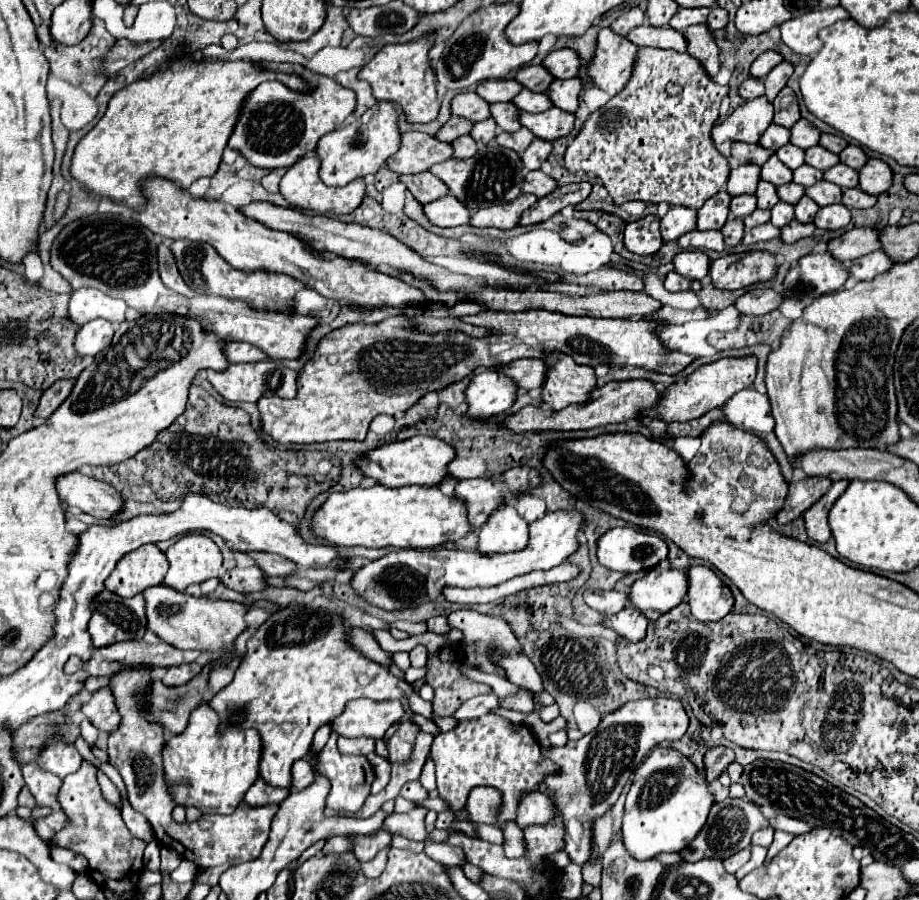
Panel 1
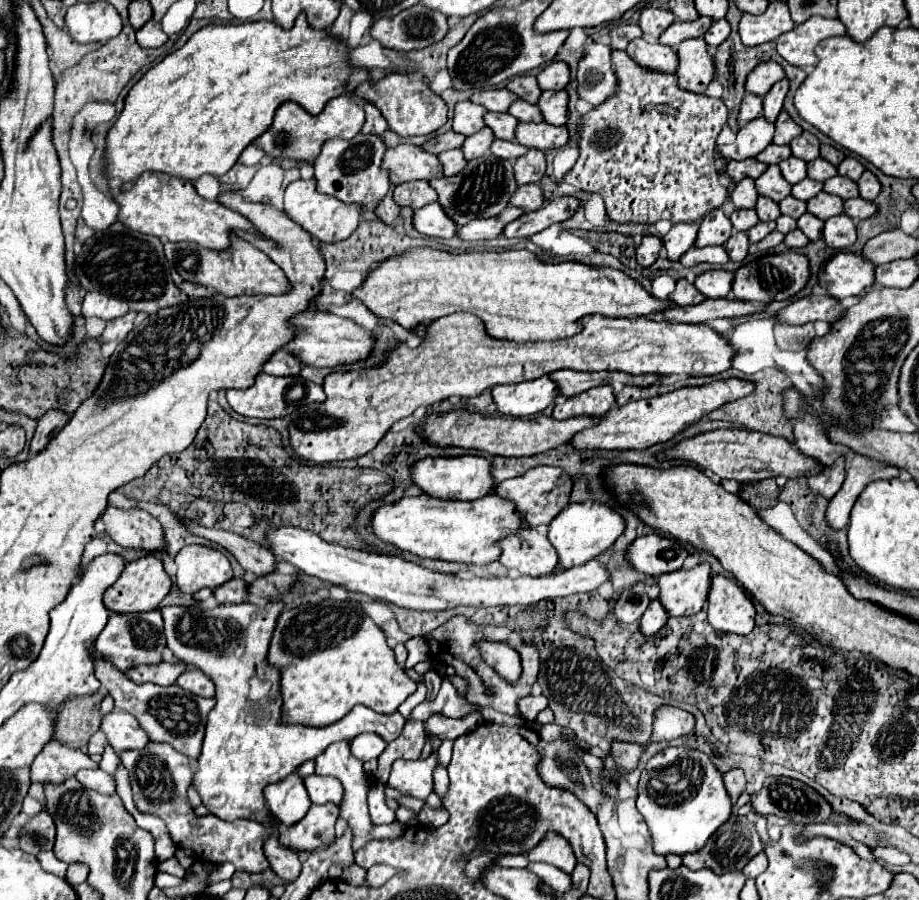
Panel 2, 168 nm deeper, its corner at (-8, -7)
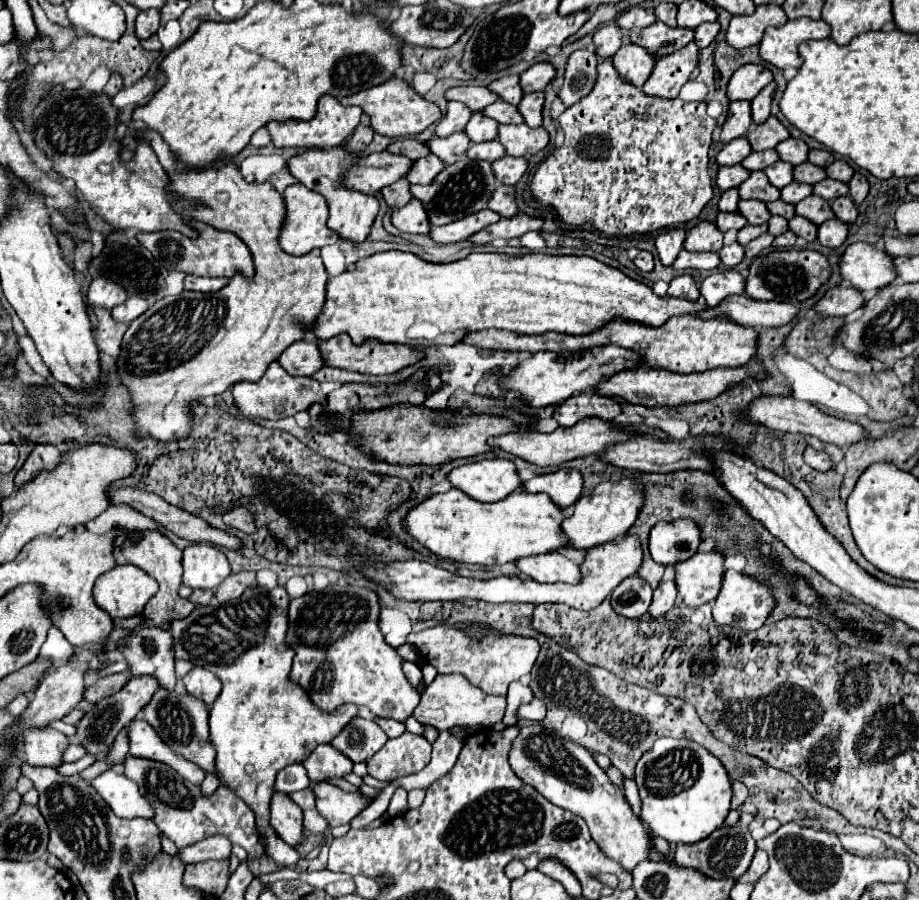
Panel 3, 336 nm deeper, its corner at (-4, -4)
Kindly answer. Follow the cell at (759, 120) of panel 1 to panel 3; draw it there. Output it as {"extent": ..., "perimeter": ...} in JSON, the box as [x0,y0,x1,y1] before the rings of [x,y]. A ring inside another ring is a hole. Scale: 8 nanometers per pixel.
{"extent":[716,137,752,167],"perimeter":[[[740,137],[740,139],[734,139],[734,141],[724,145],[724,149],[716,157],[716,163],[720,167],[732,167],[732,165],[742,163],[750,153],[752,153],[752,149],[750,149],[748,139]]]}

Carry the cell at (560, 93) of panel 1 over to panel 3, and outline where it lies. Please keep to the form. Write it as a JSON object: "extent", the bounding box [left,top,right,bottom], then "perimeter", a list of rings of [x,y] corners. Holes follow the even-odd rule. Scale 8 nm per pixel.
{"extent":[518,93,544,127],"perimeter":[[[528,93],[522,97],[518,109],[520,115],[524,117],[524,123],[528,127],[540,127],[542,125],[542,103],[544,103],[544,93]]]}

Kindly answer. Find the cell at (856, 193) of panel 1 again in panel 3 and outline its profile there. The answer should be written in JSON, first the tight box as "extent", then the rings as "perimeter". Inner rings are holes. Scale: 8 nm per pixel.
{"extent":[830,195,858,223],"perimeter":[[[848,195],[834,199],[834,201],[830,203],[830,207],[832,207],[834,215],[836,215],[840,221],[844,221],[844,223],[852,223],[852,221],[858,217],[856,205],[852,203],[852,199],[850,199]]]}

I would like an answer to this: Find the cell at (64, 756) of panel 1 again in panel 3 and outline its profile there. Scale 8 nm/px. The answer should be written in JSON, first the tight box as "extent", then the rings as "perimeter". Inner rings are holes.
{"extent":[92,769,154,819],"perimeter":[[[108,769],[92,781],[92,787],[100,793],[100,797],[110,805],[110,809],[118,817],[154,819],[152,805],[148,805],[148,799],[142,797],[138,785],[126,775]]]}

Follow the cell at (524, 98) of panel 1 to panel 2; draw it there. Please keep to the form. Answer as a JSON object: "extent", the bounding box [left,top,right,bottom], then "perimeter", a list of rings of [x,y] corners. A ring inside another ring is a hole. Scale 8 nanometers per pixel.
{"extent":[508,100,544,122],"perimeter":[[[516,100],[510,110],[508,110],[514,118],[518,118],[520,122],[542,122],[544,118],[540,116],[540,108],[536,104],[528,104],[526,100]]]}

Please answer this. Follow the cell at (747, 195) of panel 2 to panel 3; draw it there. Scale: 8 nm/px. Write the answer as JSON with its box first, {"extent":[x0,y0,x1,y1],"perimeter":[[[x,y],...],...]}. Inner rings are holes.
{"extent":[718,189,740,213],"perimeter":[[[728,189],[728,191],[722,193],[722,197],[718,201],[718,209],[726,211],[726,213],[734,213],[736,207],[738,207],[738,201],[740,201],[738,189]]]}

